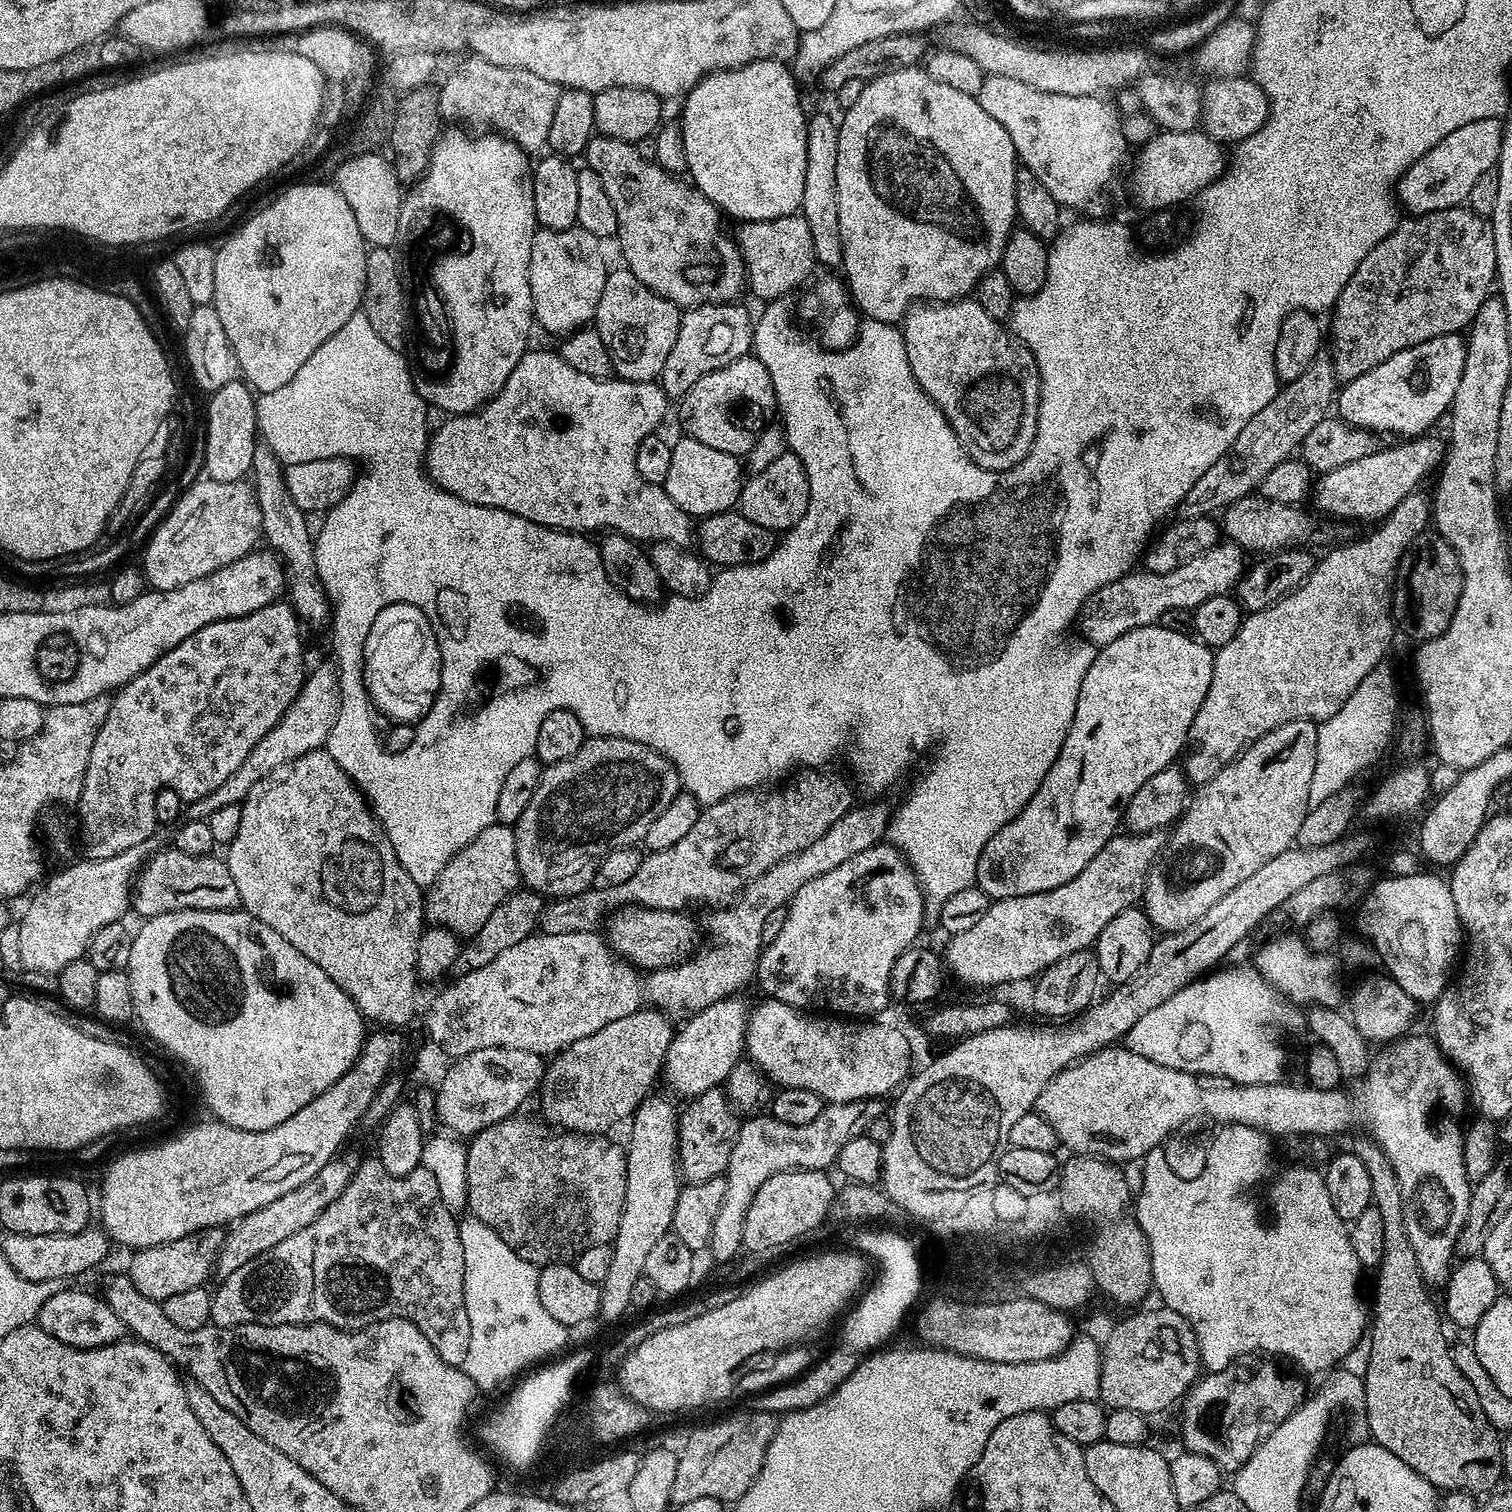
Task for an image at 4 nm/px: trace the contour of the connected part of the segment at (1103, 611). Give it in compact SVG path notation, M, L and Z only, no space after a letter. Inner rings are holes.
M1221 542L1206 550L1206 554L1190 558L1190 562L1186 562L1186 566L1178 566L1178 570L1170 570L1166 574L1145 571L1144 576L1129 574L1110 582L1098 589L1082 609L1078 628L1084 631L1081 632L1083 639L1089 644L1103 646L1114 642L1114 638L1122 638L1122 634L1130 634L1130 630L1157 623L1168 610L1194 610L1206 602L1206 598L1227 596L1245 574L1244 559L1246 553L1243 548L1231 542Z

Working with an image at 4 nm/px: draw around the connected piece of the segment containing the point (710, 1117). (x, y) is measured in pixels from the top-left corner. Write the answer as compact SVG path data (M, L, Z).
M719 1087L706 1090L701 1096L691 1097L685 1104L688 1105L682 1108L676 1121L678 1168L683 1179L689 1184L697 1184L723 1176L728 1170L736 1132L741 1126L737 1113Z

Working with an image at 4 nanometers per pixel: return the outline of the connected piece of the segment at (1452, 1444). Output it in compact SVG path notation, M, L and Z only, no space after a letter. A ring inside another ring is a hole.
M1364 1134L1357 1137L1350 1150L1370 1174L1372 1207L1382 1214L1383 1231L1382 1262L1374 1272L1376 1301L1370 1304L1372 1341L1368 1365L1362 1368L1368 1435L1437 1490L1491 1493L1504 1476L1501 1433L1482 1414L1474 1386L1454 1366L1450 1340L1440 1329L1441 1309L1428 1297L1414 1248L1406 1238L1402 1196L1390 1160L1375 1140Z

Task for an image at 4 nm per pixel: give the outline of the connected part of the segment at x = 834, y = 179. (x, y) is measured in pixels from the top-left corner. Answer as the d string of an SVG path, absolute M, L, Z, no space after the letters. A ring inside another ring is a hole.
M816 112L807 117L806 134L806 190L802 190L800 212L810 226L810 236L814 238L814 254L817 265L825 264L828 270L836 270L844 263L842 250L842 226L838 226L838 206L836 205L836 183L838 182L838 134L837 121L831 120L824 112Z

